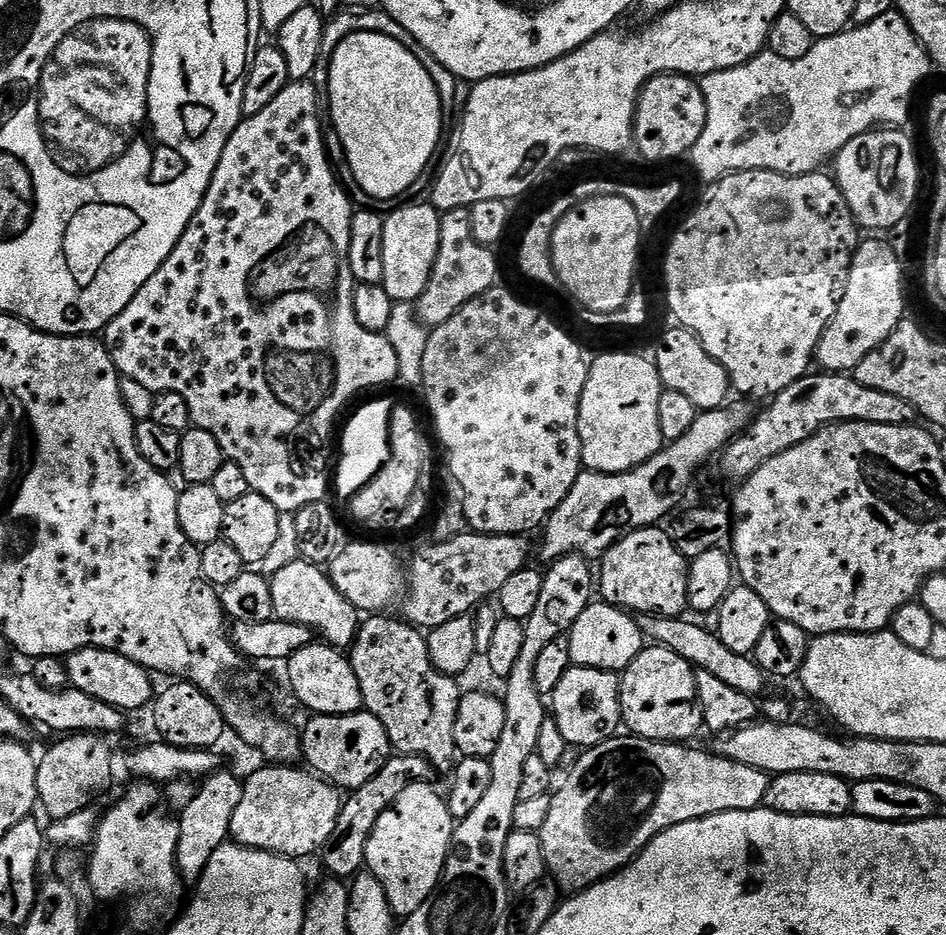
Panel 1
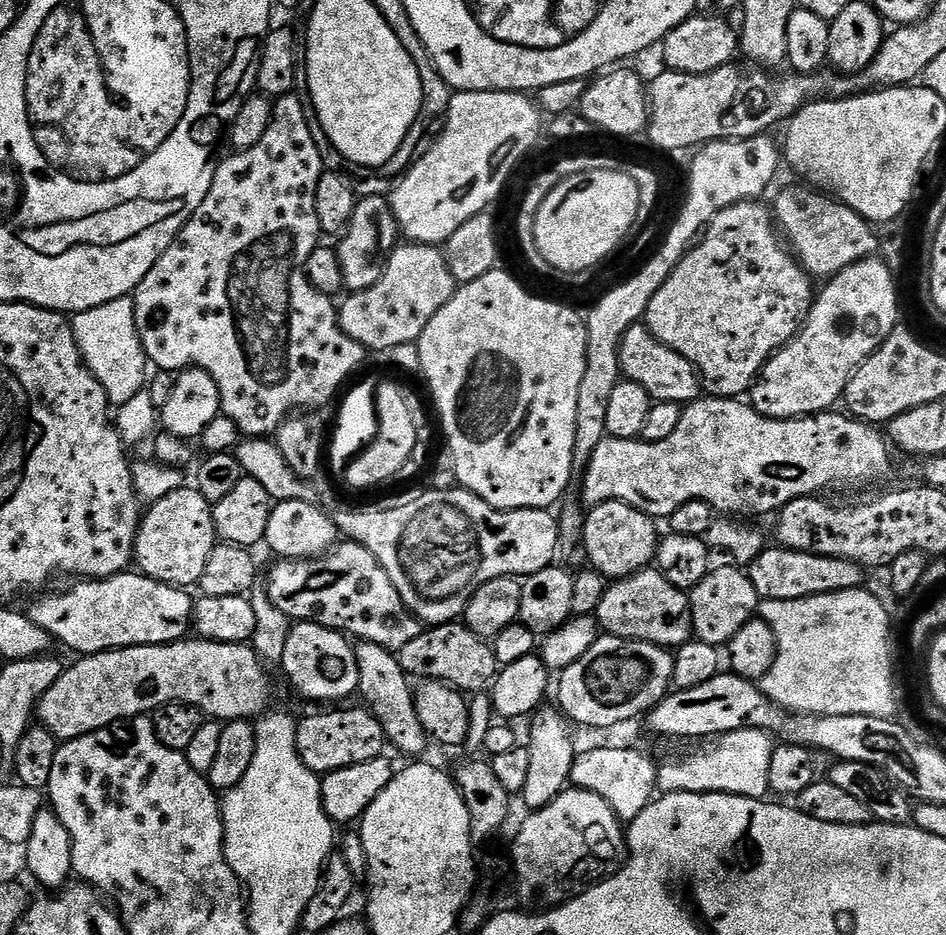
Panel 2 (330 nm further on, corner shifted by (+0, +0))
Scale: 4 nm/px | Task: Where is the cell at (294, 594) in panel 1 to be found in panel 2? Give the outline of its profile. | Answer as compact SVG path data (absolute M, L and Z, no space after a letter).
M369 640L355 645L358 658L358 672L360 674L359 695L364 695L363 703L378 718L378 722L384 731L384 739L392 744L404 756L408 758L420 758L430 745L428 731L422 726L422 722L416 713L414 688L410 683L407 672L402 670L397 653L395 651L378 646Z

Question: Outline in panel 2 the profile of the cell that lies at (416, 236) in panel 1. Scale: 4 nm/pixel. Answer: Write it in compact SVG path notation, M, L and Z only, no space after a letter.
M368 196L357 199L354 218L343 236L339 237L336 253L338 262L342 262L342 278L349 293L361 292L379 282L384 273L384 265L392 257L402 233L392 213L392 205L380 196Z

